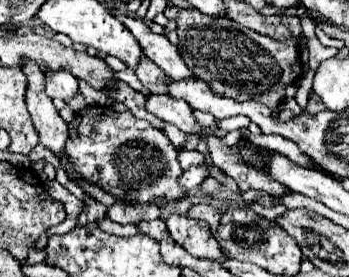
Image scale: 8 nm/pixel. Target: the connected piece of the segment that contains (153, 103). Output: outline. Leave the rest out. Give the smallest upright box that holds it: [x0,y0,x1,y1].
[146,93,202,133]

